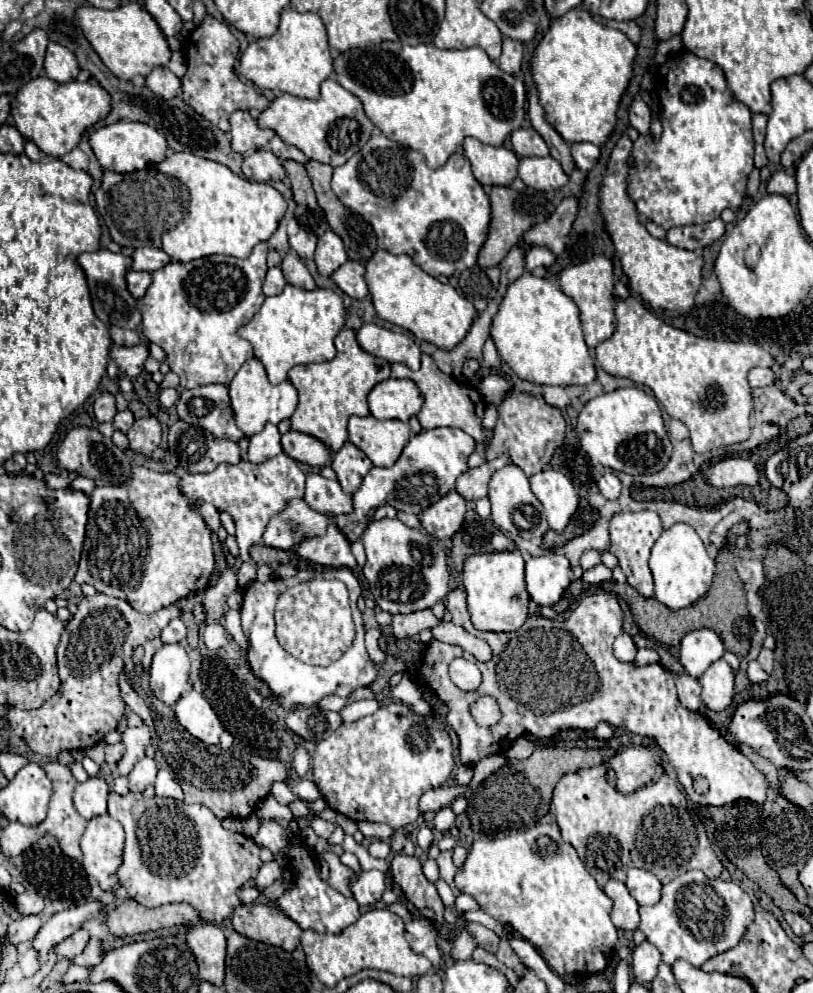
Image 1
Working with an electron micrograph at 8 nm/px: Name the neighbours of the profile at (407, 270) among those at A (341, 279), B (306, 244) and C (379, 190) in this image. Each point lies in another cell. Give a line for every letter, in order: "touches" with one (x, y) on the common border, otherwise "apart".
A: touches (365, 281)
B: apart
C: touches (412, 259)

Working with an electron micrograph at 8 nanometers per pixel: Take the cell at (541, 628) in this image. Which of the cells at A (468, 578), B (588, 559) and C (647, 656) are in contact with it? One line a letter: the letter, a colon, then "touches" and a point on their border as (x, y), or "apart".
A: touches (468, 612)
B: apart
C: touches (645, 665)

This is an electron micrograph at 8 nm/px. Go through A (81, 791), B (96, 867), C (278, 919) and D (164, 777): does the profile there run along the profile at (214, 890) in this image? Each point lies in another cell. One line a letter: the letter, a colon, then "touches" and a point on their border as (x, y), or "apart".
A: touches (106, 800)
B: touches (124, 844)
C: touches (235, 909)
D: touches (168, 797)

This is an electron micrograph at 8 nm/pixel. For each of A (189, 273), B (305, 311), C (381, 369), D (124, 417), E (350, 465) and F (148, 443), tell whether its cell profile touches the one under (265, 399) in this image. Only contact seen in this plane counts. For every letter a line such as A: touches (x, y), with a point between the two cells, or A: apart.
A: touches (239, 369)
B: touches (266, 373)
C: touches (297, 396)
D: apart
E: apart
F: apart

